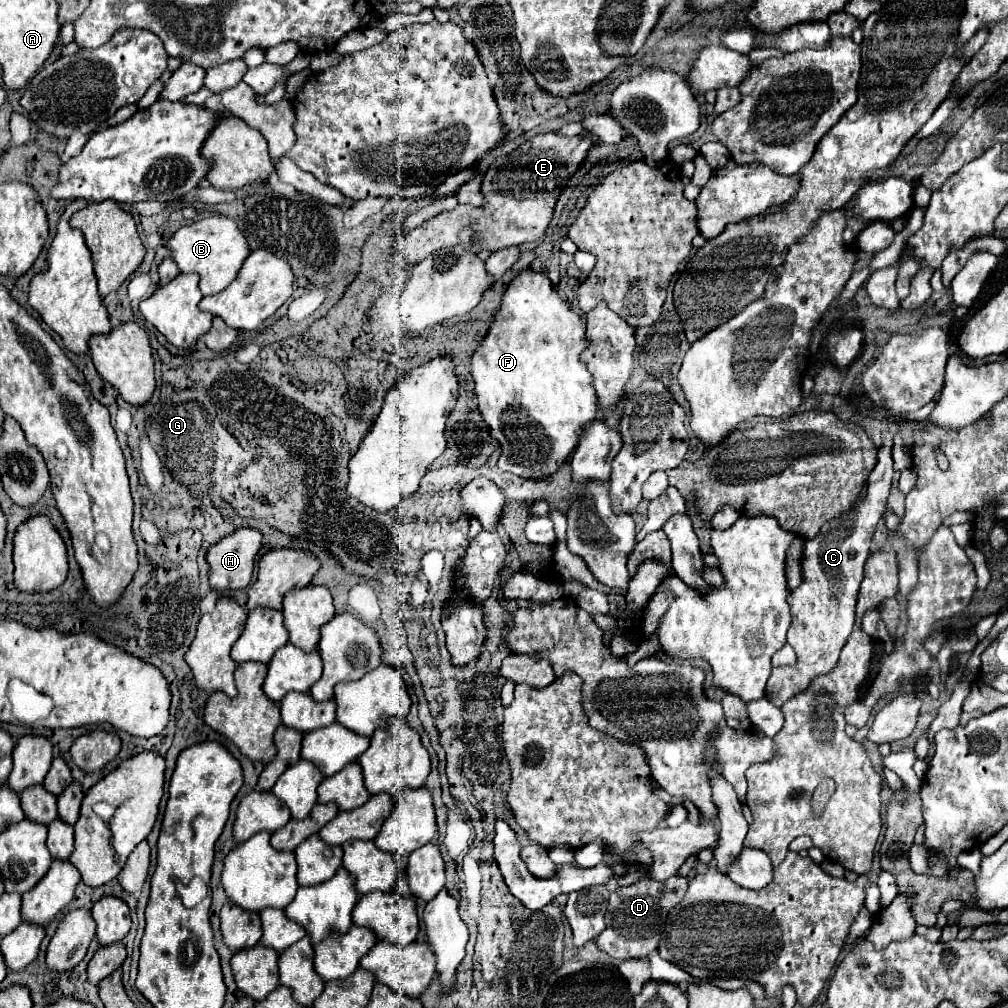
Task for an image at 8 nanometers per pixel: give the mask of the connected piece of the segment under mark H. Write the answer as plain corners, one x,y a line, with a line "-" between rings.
238,527
208,549
210,585
216,591
244,589
254,571
254,557
262,547
262,533
252,527

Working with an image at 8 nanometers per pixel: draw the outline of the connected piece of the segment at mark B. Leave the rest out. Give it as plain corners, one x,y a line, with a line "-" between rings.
220,215
200,219
192,225
180,227
170,239
172,257
180,267
180,273
198,273
200,289
204,295
214,295
226,289
238,275
244,259
250,255
250,247
236,221

